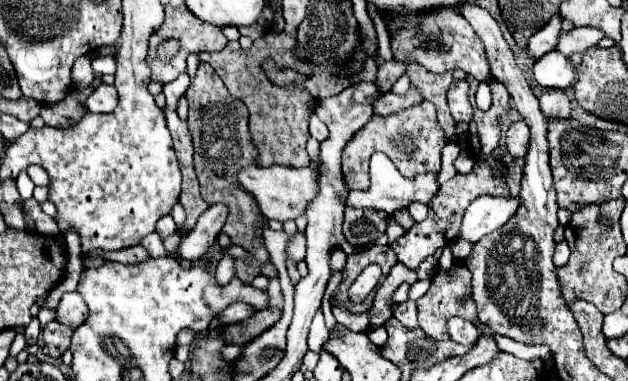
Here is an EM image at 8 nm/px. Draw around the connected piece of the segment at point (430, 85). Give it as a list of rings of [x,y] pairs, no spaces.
[[[411,64],[407,74],[411,78],[411,86],[419,88],[423,98],[437,106],[437,120],[439,120],[441,128],[445,130],[445,136],[449,140],[453,140],[455,138],[453,136],[455,134],[455,122],[449,114],[445,94],[447,94],[447,90],[453,82],[465,78],[465,72],[463,70],[451,70],[451,72],[445,72],[445,74],[433,74],[433,72],[425,70],[421,64]]]

